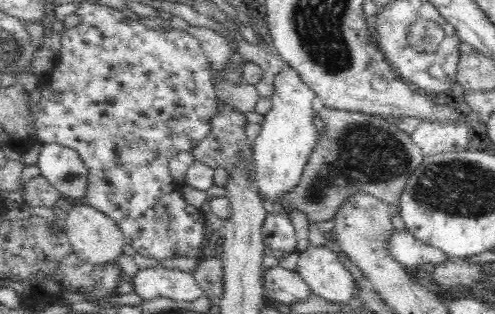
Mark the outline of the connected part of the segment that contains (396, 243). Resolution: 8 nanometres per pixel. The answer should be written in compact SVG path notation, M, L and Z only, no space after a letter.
M393 230L387 240L387 254L409 270L415 270L419 264L445 264L447 256L429 248L421 240L415 240L409 230Z

